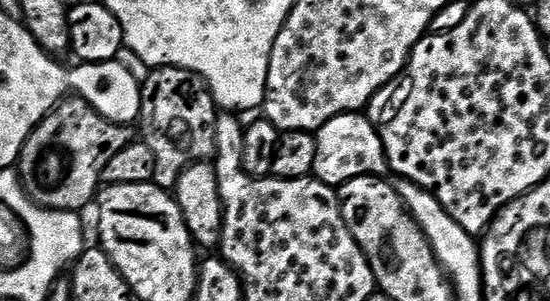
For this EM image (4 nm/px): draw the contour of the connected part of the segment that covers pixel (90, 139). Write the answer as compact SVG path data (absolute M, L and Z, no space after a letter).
M67 96L50 111L50 114L44 119L40 125L28 136L28 140L22 149L22 157L16 163L17 173L22 180L22 186L25 187L27 194L33 202L37 202L39 206L48 210L72 210L75 212L85 211L85 206L95 201L96 195L99 193L100 187L103 185L102 173L108 164L108 160L112 160L112 156L116 156L116 152L120 152L120 148L128 148L130 142L135 141L136 134L134 134L129 125L120 122L109 122L104 116L100 116L100 112L96 112L96 108L92 108L92 104L88 104L82 98L77 96Z

